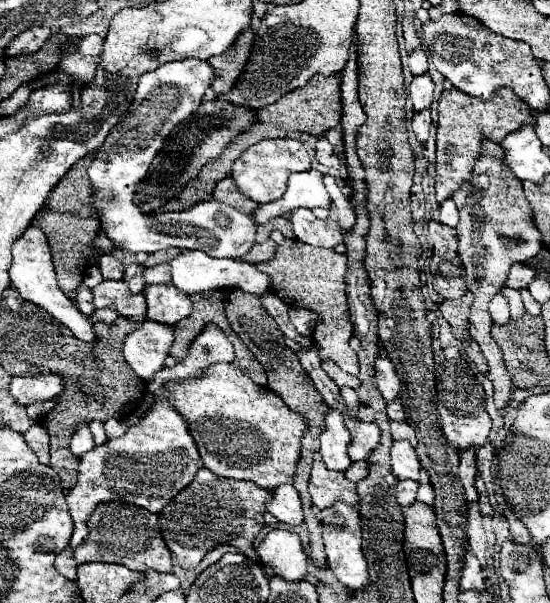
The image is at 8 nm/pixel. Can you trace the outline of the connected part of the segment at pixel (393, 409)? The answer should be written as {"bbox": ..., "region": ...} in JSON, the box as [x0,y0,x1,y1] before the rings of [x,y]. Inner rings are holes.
{"bbox":[386,399,406,421],"region":[[[400,399],[390,401],[390,403],[388,403],[386,413],[388,413],[388,417],[390,417],[390,419],[394,419],[394,421],[404,421],[404,419],[406,419],[406,415],[404,415],[404,407],[402,407]]]}

